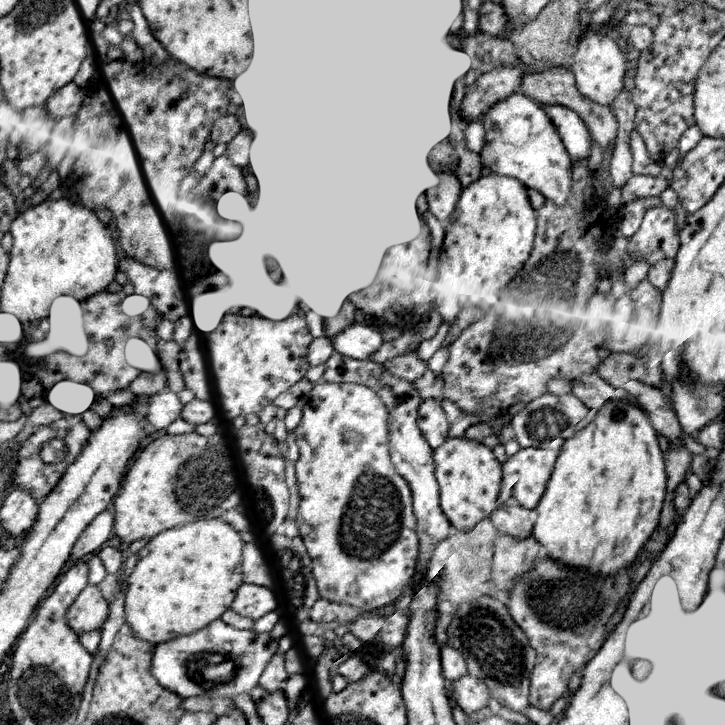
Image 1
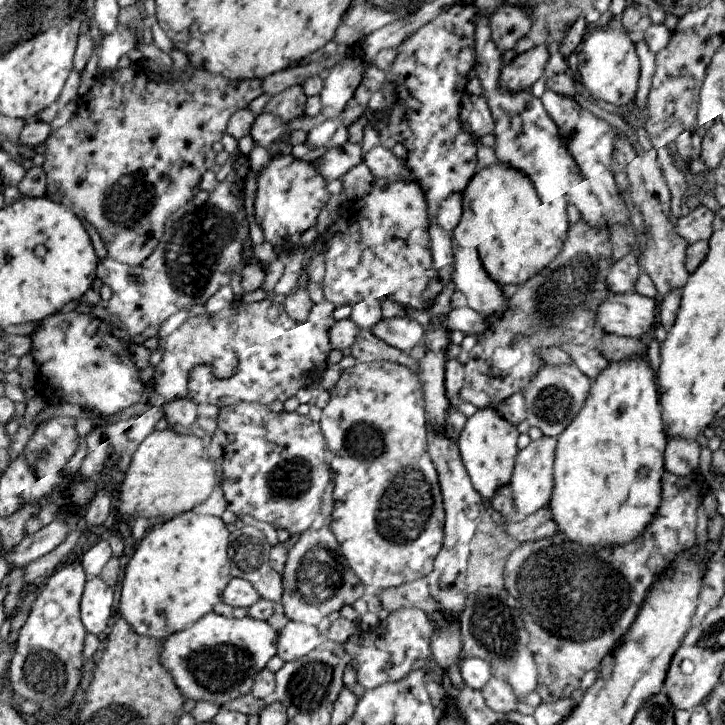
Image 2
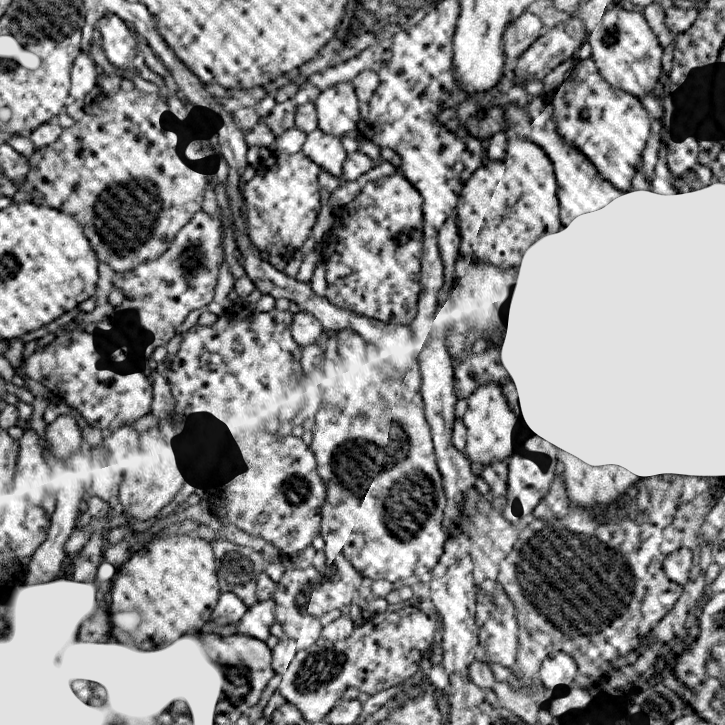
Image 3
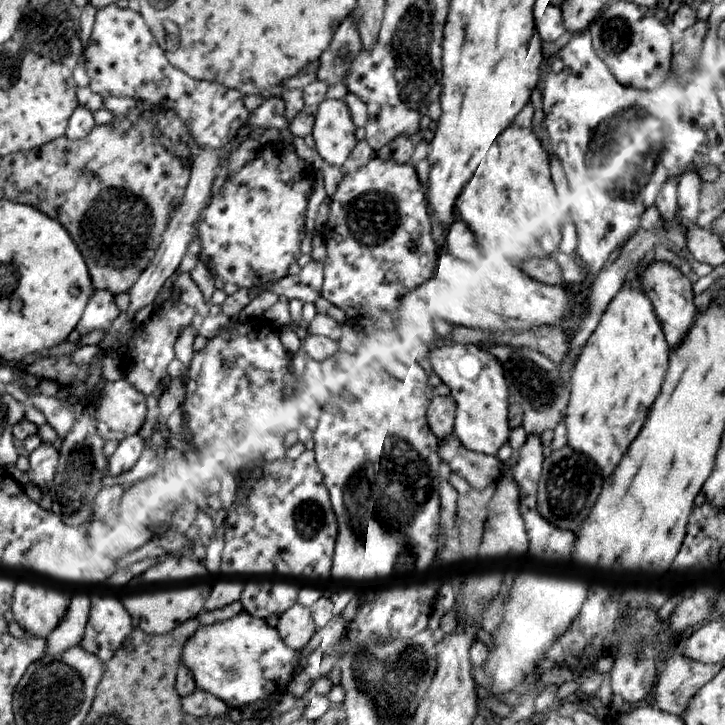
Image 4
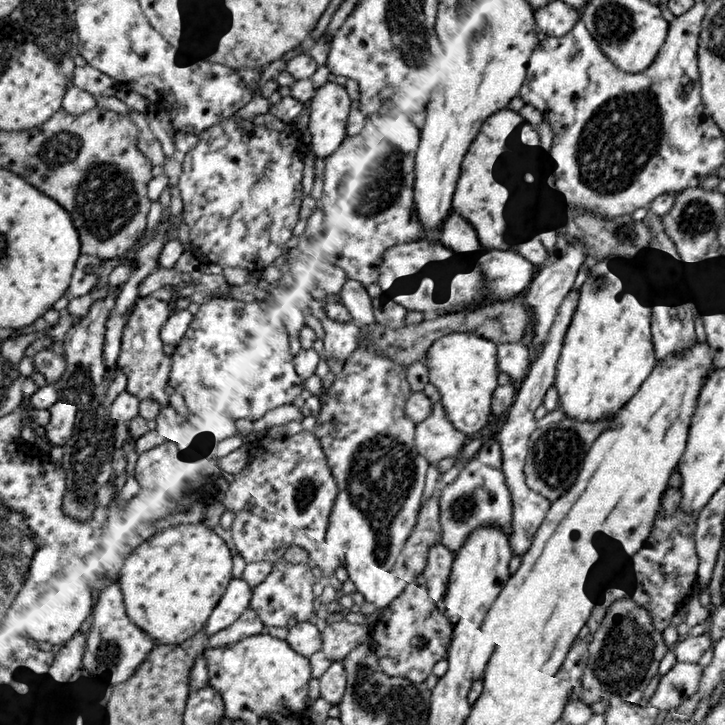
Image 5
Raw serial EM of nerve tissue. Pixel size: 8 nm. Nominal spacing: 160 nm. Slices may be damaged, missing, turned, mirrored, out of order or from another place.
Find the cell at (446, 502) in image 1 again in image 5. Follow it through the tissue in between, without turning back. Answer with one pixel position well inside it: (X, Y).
(464, 368)

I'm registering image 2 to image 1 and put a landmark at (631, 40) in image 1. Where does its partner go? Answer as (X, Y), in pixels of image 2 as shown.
(638, 41)

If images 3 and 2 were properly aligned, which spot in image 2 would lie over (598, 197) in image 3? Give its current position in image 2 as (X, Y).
(608, 202)

